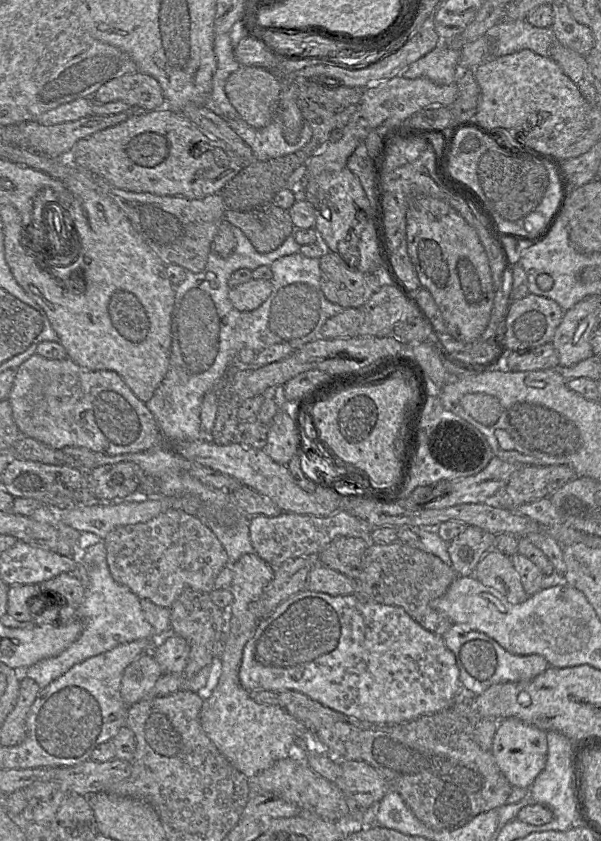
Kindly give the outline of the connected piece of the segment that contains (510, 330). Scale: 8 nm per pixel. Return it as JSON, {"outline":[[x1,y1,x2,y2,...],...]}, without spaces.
{"outline":[[530,293,510,302,503,334,505,351,526,353,551,342,565,312,556,302]]}

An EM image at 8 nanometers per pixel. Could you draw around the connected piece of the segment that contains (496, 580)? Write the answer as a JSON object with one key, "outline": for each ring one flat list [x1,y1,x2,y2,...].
{"outline":[[496,549,485,553,478,562,473,577,483,585,497,590,512,604,522,603,528,598,511,558]]}

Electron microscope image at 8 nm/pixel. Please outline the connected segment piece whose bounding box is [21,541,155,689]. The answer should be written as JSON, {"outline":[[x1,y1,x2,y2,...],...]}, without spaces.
{"outline":[[103,541,88,545,82,551,82,562,89,577,83,602,76,618,83,623,79,638,57,656,45,658,24,669,22,676,33,679,40,689,70,670,74,665,114,647,139,639,154,638,154,629,146,620,140,598,126,585,116,582,107,564,106,547]]}

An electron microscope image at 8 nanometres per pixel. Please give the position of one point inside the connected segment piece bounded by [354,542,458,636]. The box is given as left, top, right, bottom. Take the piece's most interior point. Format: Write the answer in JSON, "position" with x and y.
{"position":[395,574]}

